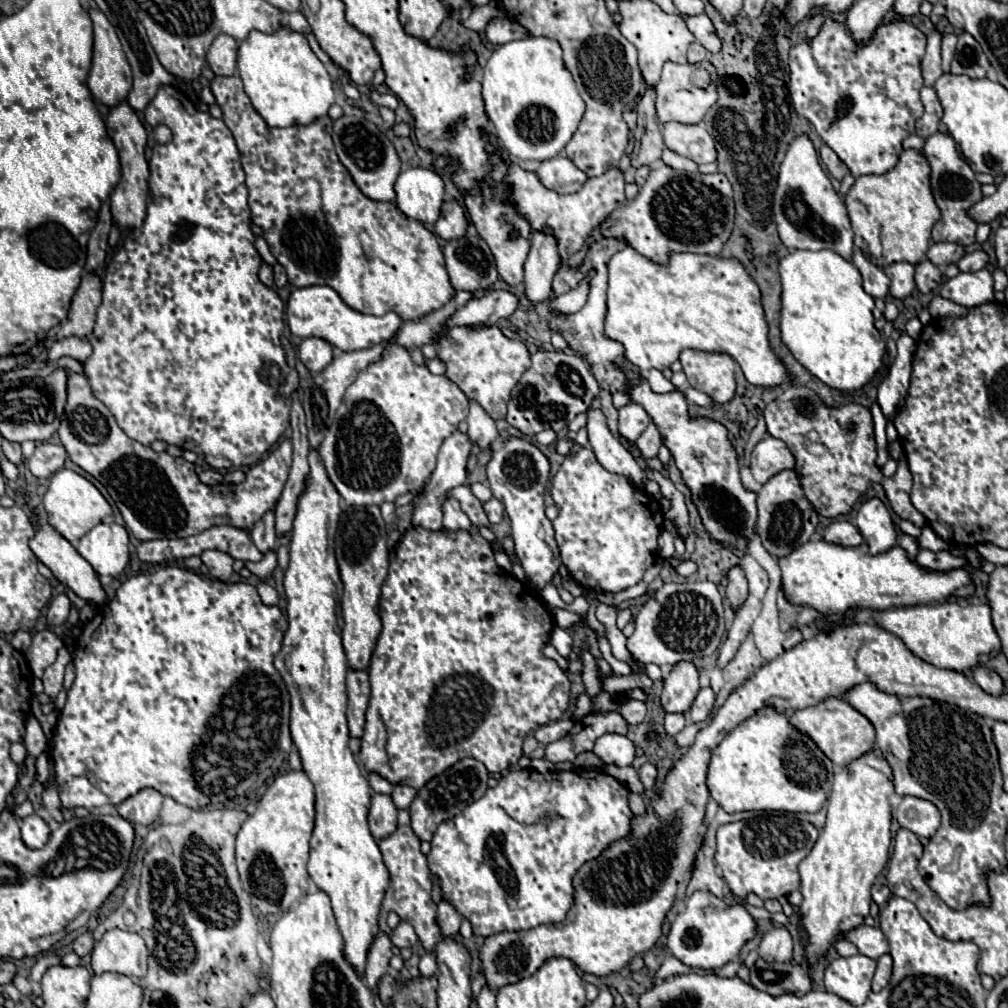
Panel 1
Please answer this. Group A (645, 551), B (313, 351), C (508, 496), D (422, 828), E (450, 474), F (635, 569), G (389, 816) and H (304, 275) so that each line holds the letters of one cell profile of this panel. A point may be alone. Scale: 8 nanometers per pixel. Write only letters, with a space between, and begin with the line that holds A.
A F
B
C
D
E
G
H

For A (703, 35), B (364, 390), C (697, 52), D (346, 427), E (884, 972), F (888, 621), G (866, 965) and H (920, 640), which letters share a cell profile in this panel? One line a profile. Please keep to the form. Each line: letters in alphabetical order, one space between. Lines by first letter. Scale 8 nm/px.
A
B D
C
E
F H
G

